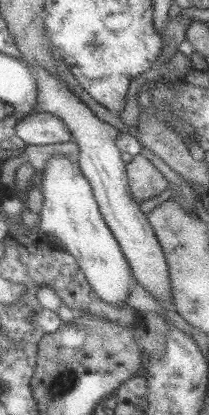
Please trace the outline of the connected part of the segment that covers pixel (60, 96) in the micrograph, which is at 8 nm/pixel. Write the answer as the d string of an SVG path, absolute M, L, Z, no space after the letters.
M30 64L39 82L39 97L36 110L44 110L59 116L65 121L79 146L78 161L84 176L92 184L92 188L109 228L122 248L133 277L138 285L148 291L155 301L173 303L172 290L170 290L169 268L166 266L165 254L158 244L157 238L149 225L144 213L138 208L139 202L135 200L129 188L128 174L122 161L122 149L117 145L117 138L122 131L103 122L88 108L86 104L68 90L66 84L58 76L50 74L45 68Z

